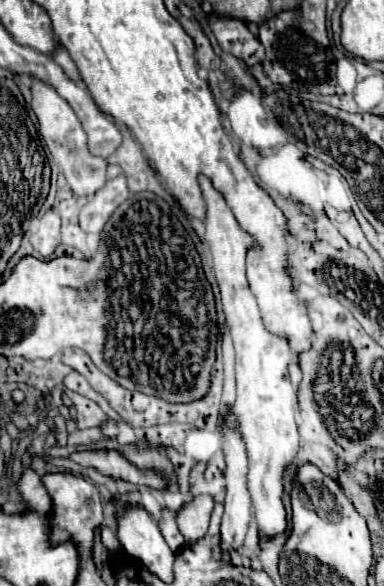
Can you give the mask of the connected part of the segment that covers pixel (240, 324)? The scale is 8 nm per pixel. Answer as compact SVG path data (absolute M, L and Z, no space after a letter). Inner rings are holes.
M199 177L199 183L207 201L205 239L209 241L213 251L213 271L221 289L223 311L237 355L237 401L233 405L233 415L237 417L237 433L241 433L247 447L247 489L251 495L253 519L261 537L277 537L287 531L287 513L283 505L283 477L287 467L293 463L291 459L295 459L299 451L299 433L293 411L295 389L291 381L287 381L293 351L289 349L285 339L273 337L265 329L257 301L249 291L245 277L245 255L247 249L253 245L253 237L241 231L231 209L227 207L223 197L211 187L209 179Z

